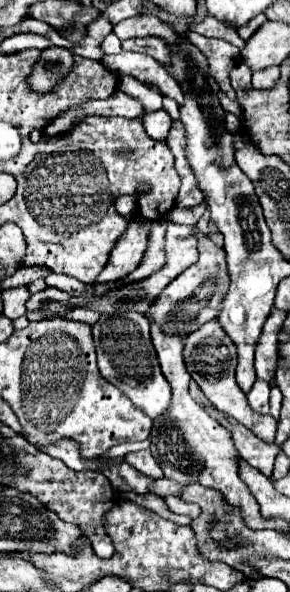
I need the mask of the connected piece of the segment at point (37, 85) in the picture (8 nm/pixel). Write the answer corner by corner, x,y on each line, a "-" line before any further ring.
50,46
44,48
38,62
34,64
34,70
38,70
38,80
30,78
28,86
34,92
40,94
48,94
54,90
56,84
60,84
74,66
74,54
68,48
58,48
58,46

